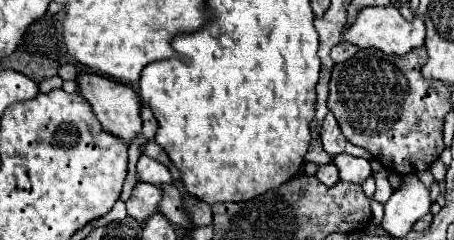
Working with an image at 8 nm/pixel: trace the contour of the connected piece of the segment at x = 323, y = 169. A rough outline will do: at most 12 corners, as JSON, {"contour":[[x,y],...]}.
{"contour":[[320,165],[316,177],[328,187],[338,183],[336,165]]}

